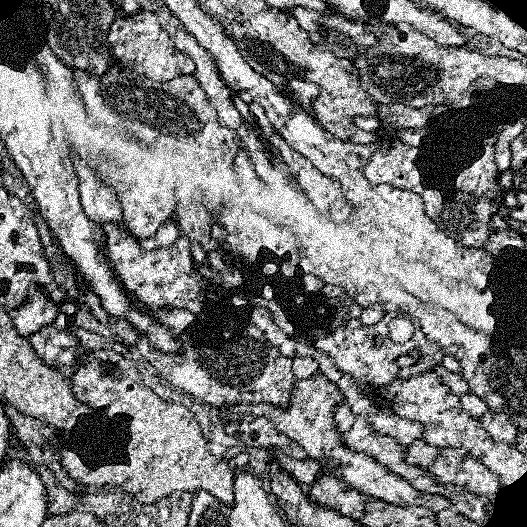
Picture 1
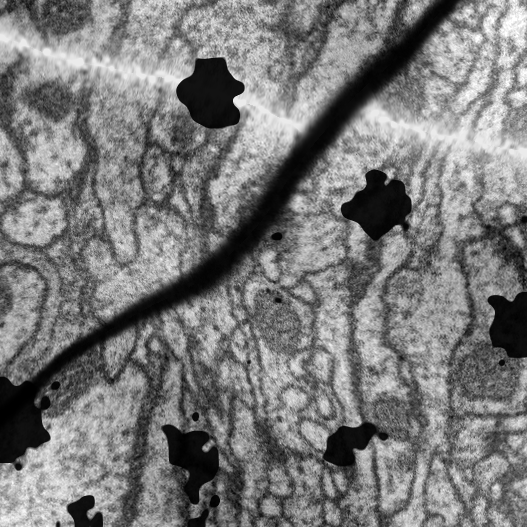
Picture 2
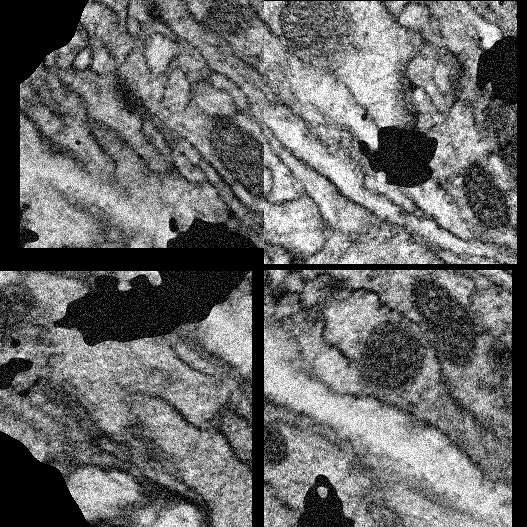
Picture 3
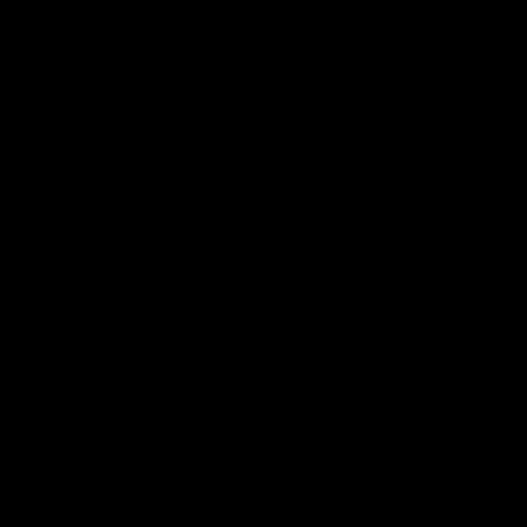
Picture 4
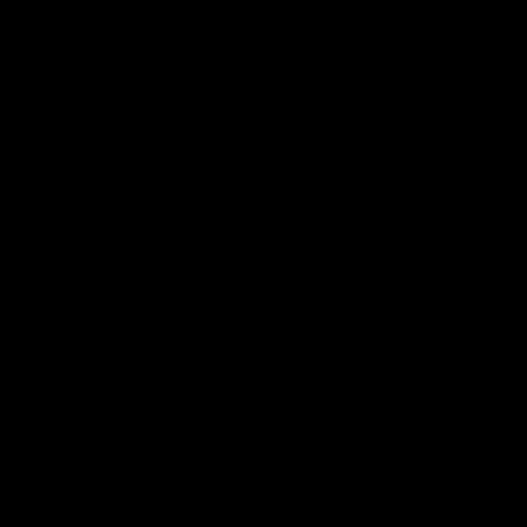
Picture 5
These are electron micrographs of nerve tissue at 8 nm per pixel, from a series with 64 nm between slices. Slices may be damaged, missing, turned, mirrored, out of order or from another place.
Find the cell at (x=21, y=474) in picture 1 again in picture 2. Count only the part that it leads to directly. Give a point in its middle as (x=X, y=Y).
(x=40, y=219)

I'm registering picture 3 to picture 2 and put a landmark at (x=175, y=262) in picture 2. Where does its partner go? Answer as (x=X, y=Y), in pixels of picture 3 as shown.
(x=193, y=374)

